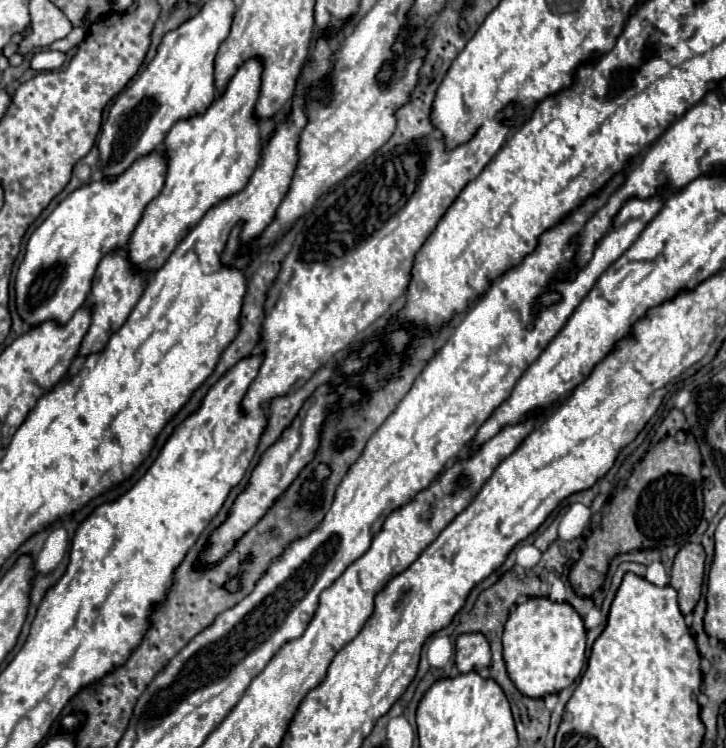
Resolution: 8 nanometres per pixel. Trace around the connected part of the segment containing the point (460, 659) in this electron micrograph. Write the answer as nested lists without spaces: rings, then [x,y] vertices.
[[[480,632],[460,634],[456,640],[456,666],[460,672],[480,672],[490,664],[490,644]]]

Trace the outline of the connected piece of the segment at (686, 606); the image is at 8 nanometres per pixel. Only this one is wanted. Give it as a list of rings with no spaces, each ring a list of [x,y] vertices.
[[[684,544],[674,558],[674,566],[670,572],[670,586],[678,590],[678,604],[684,614],[692,612],[704,580],[704,558],[706,552],[702,544]]]

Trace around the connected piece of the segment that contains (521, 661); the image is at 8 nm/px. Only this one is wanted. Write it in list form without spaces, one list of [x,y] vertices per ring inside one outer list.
[[[528,598],[524,604],[518,604],[504,626],[504,662],[510,678],[514,680],[516,688],[524,696],[542,698],[552,692],[560,692],[574,684],[584,668],[584,650],[586,650],[586,628],[580,614],[568,602],[552,602],[548,598]]]

